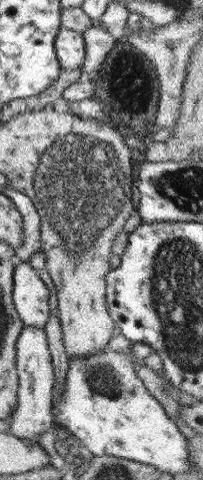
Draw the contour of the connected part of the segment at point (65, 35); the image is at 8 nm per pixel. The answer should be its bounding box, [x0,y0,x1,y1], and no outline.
[54,26,86,69]

